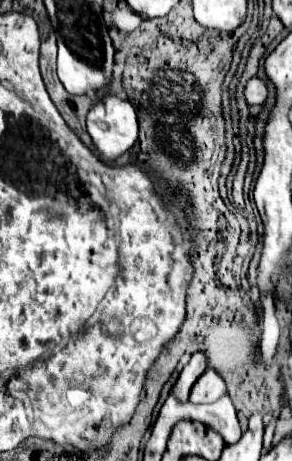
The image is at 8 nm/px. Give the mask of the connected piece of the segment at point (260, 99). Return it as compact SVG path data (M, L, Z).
M251 78L247 84L245 84L245 102L249 106L255 106L255 104L263 104L265 98L267 98L267 84L259 78Z

